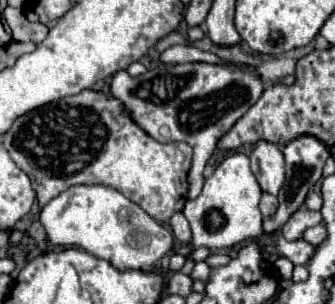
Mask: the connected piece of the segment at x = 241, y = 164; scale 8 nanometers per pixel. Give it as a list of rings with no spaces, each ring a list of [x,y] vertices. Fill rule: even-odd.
[[[231,154],[227,156],[205,180],[203,192],[195,200],[187,200],[183,214],[191,224],[193,240],[191,248],[229,248],[233,244],[239,244],[243,240],[259,238],[263,236],[263,216],[259,212],[259,200],[261,200],[261,186],[257,184],[251,166],[249,156],[245,154]]]

